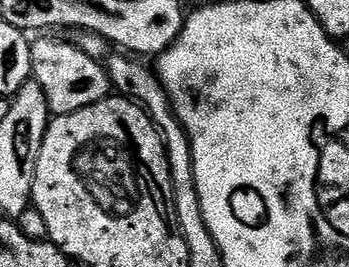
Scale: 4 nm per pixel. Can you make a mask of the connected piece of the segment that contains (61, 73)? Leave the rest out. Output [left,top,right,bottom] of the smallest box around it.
[29,37,110,116]

